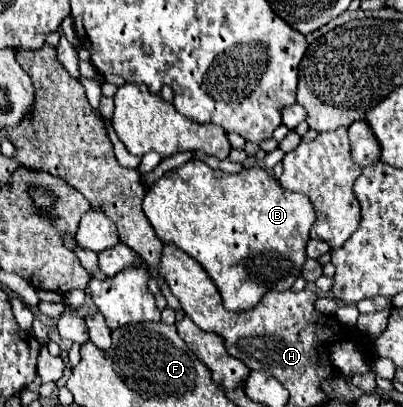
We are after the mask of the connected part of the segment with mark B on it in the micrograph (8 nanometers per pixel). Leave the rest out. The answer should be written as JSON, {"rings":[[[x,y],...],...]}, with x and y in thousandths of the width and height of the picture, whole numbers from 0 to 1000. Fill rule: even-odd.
{"rings":[[[486,388],[387,442],[362,472],[352,511],[402,595],[442,600],[442,609],[471,624],[516,668],[551,727],[556,757],[576,767],[625,762],[665,713],[720,713],[744,678],[744,658],[759,639],[754,604],[784,545],[784,521],[764,482],[700,467],[695,447],[655,413],[625,408],[591,428],[561,428],[526,418]]]}

